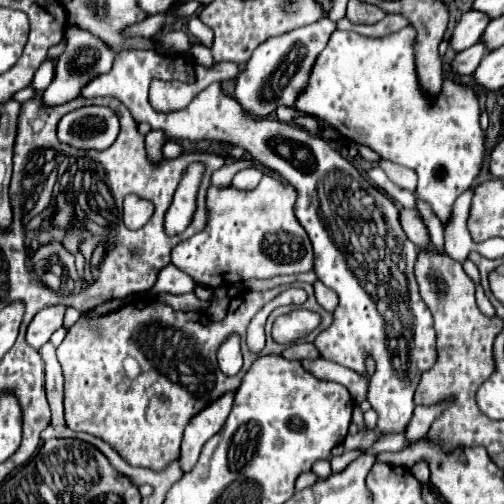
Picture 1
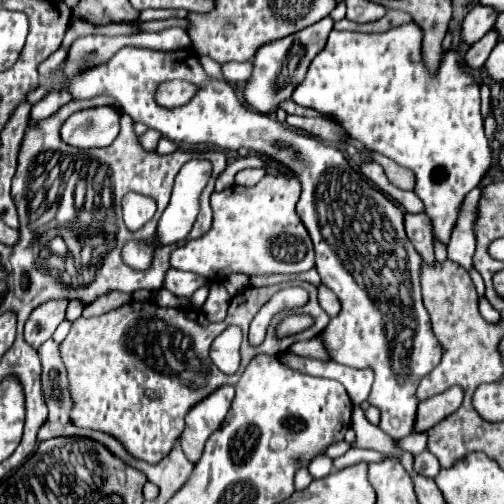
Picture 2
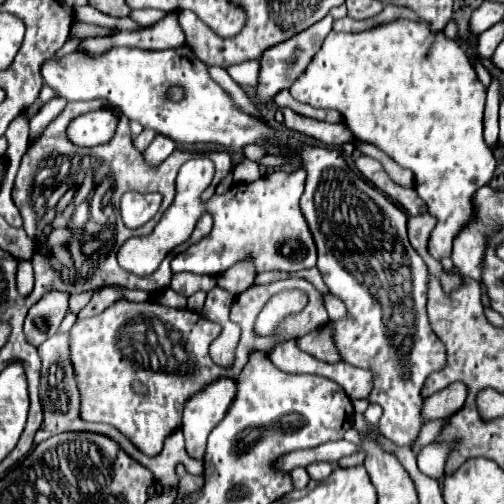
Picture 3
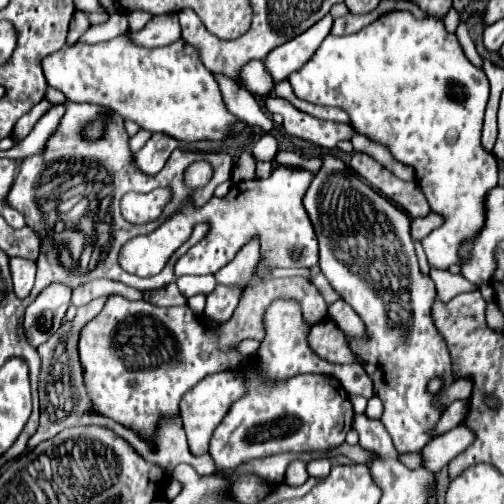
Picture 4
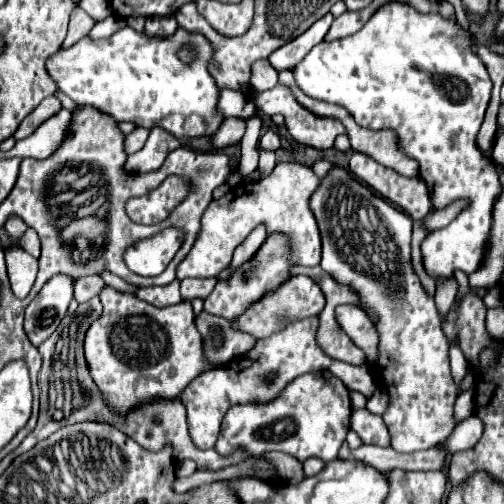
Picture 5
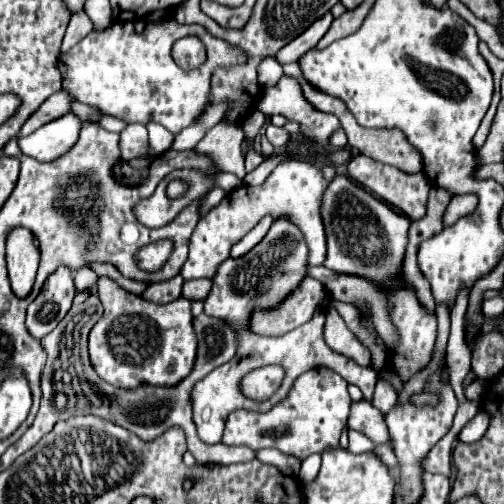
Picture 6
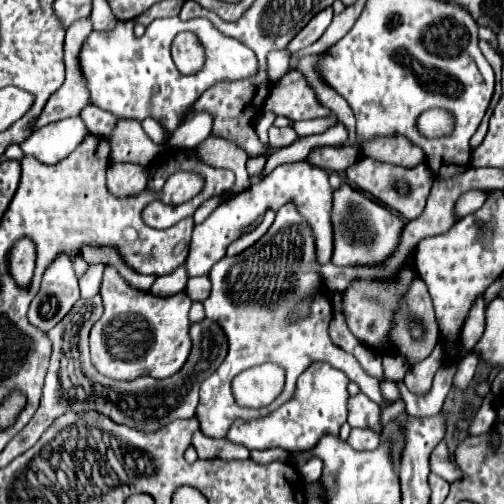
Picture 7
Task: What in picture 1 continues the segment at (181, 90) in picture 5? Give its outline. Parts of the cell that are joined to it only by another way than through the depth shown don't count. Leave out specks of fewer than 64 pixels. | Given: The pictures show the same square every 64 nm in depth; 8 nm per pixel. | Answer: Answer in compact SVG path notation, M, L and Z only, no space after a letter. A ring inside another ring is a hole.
M122 50L120 54L116 54L116 58L114 58L114 64L112 64L112 68L110 68L110 72L106 72L106 74L100 74L100 76L96 76L96 78L92 78L88 84L84 84L84 88L80 90L80 94L84 96L84 98L94 98L94 96L112 96L112 98L116 98L116 100L120 100L128 110L130 110L130 114L132 114L132 118L136 120L136 122L146 122L146 124L150 124L154 130L162 130L164 134L166 134L166 138L170 138L170 140L210 140L210 142L218 142L218 144L222 144L222 146L228 146L228 148L232 148L232 146L240 146L240 148L244 148L246 152L250 152L252 154L252 158L256 160L256 162L260 162L264 168L268 168L268 170L274 170L274 172L278 172L280 176L282 176L282 180L286 180L286 182L290 182L296 190L298 190L298 200L296 200L296 206L294 206L294 212L296 212L296 218L298 218L298 222L304 226L304 230L308 232L308 236L310 236L310 240L312 240L312 246L314 246L314 272L316 272L316 276L318 276L318 280L322 280L330 290L334 290L336 294L338 294L338 298L340 298L340 304L338 304L338 308L336 308L336 312L334 312L334 322L330 324L330 328L326 328L324 332L320 332L318 334L318 338L314 340L314 344L316 344L316 348L320 350L320 354L322 354L322 358L326 358L326 360L332 360L332 362L336 362L336 364L342 364L342 366L346 366L346 368L352 368L352 370L356 370L356 372L360 372L360 374L364 374L366 372L366 360L368 358L374 358L374 362L376 362L376 372L368 378L368 402L370 402L370 406L378 412L378 430L380 432L384 432L384 434L404 434L406 432L406 428L408 428L408 424L410 424L410 420L412 420L412 412L414 412L414 390L416 390L416 386L418 386L418 380L420 380L420 376L422 376L422 372L426 372L428 368L430 368L430 364L434 364L436 362L436 334L434 334L434 328L432 328L432 314L428 312L428 308L426 308L426 304L422 302L422 298L420 298L420 292L418 292L418 284L416 284L416 276L414 276L414 264L416 264L416 256L418 256L418 248L404 236L404 230L400 228L400 210L396 208L396 204L386 196L386 194L382 194L376 186L372 186L372 184L368 184L368 180L328 142L328 140L324 140L322 136L316 136L316 134L312 134L312 132L306 132L304 128L300 128L300 126L296 126L296 124L286 124L286 122L278 122L278 120L272 120L272 118L252 118L252 114L248 114L248 112L244 112L244 108L240 108L240 104L232 98L232 96L228 96L224 90L222 90L222 84L220 82L214 82L214 84L210 84L206 90L202 90L186 108L182 108L182 110L176 110L176 112L156 112L154 108L152 108L152 104L150 104L150 100L148 100L148 88L150 88L150 82L154 80L154 78L158 78L158 80L182 80L182 82L194 82L194 62L192 62L192 58L190 58L190 54L158 54L158 52L154 52L154 50Z

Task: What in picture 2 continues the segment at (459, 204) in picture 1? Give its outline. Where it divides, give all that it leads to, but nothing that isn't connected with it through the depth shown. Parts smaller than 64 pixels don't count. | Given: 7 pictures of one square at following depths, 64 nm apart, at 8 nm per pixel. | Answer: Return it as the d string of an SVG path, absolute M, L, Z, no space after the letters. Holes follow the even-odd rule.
M474 188L462 204L460 210L460 220L454 226L452 232L452 262L464 266L466 270L472 270L472 258L476 252L476 234L474 234L474 224L476 224L476 214L478 214L478 204L480 204L482 188Z

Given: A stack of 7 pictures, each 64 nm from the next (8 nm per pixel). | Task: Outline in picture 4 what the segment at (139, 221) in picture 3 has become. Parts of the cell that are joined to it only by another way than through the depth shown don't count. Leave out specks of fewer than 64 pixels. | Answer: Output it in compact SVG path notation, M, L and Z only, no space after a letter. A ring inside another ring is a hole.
M156 188L148 194L132 192L122 198L122 214L132 224L148 224L160 218L170 200L172 200L170 188Z

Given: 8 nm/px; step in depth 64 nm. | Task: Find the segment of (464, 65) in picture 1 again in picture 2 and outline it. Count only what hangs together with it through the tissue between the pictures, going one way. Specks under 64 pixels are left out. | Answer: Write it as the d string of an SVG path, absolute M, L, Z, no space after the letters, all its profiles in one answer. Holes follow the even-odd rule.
M496 30L486 32L486 34L484 34L476 44L472 44L472 48L466 52L466 56L464 56L466 66L480 68L480 66L488 60L488 56L490 56L490 52L492 52L492 48L494 48L496 44L498 44Z

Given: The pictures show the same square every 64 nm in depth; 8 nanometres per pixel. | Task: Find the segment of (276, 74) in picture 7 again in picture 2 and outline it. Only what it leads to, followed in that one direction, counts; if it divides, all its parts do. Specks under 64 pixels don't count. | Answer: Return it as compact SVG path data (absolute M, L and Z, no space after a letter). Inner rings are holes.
M228 62L222 66L222 74L232 84L248 82L248 78L252 74L252 62Z

